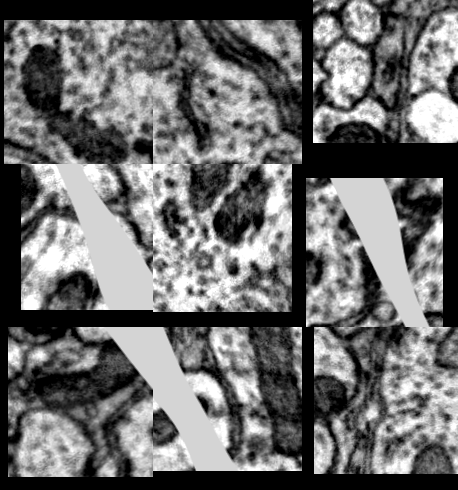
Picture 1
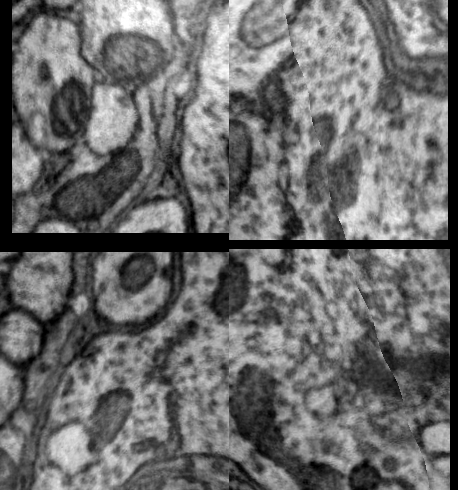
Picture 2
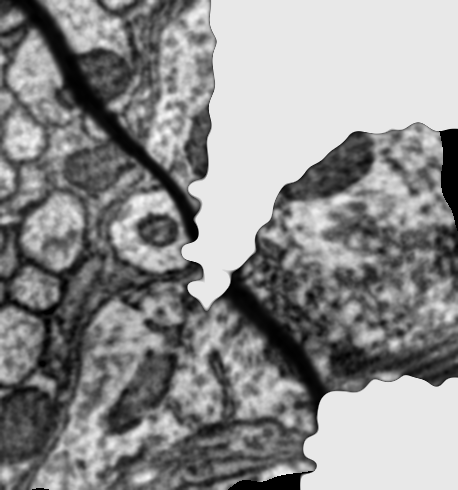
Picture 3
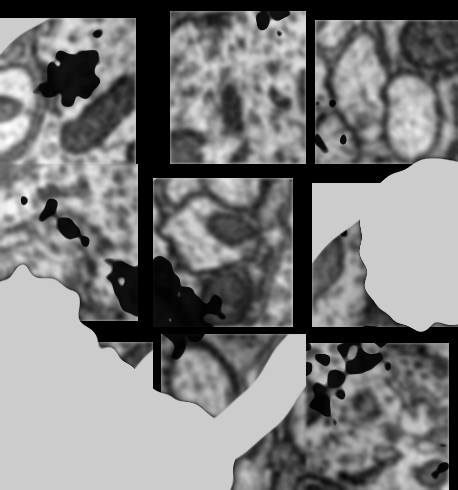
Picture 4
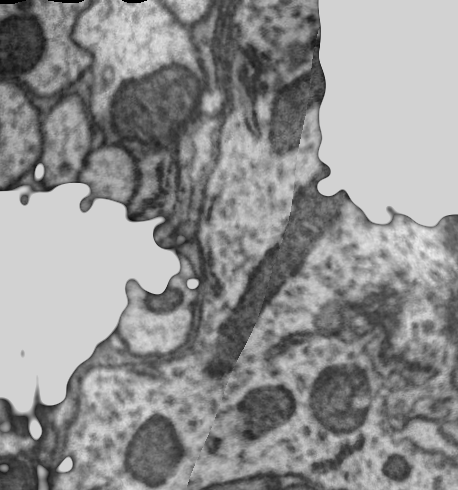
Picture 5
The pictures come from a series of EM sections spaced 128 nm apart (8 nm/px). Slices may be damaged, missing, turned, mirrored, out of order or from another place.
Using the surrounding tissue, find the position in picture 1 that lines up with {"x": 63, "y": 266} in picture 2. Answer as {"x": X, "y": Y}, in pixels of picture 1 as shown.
{"x": 71, "y": 443}

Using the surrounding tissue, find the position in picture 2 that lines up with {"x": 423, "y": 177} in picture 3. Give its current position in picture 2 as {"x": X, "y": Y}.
{"x": 393, "y": 195}

